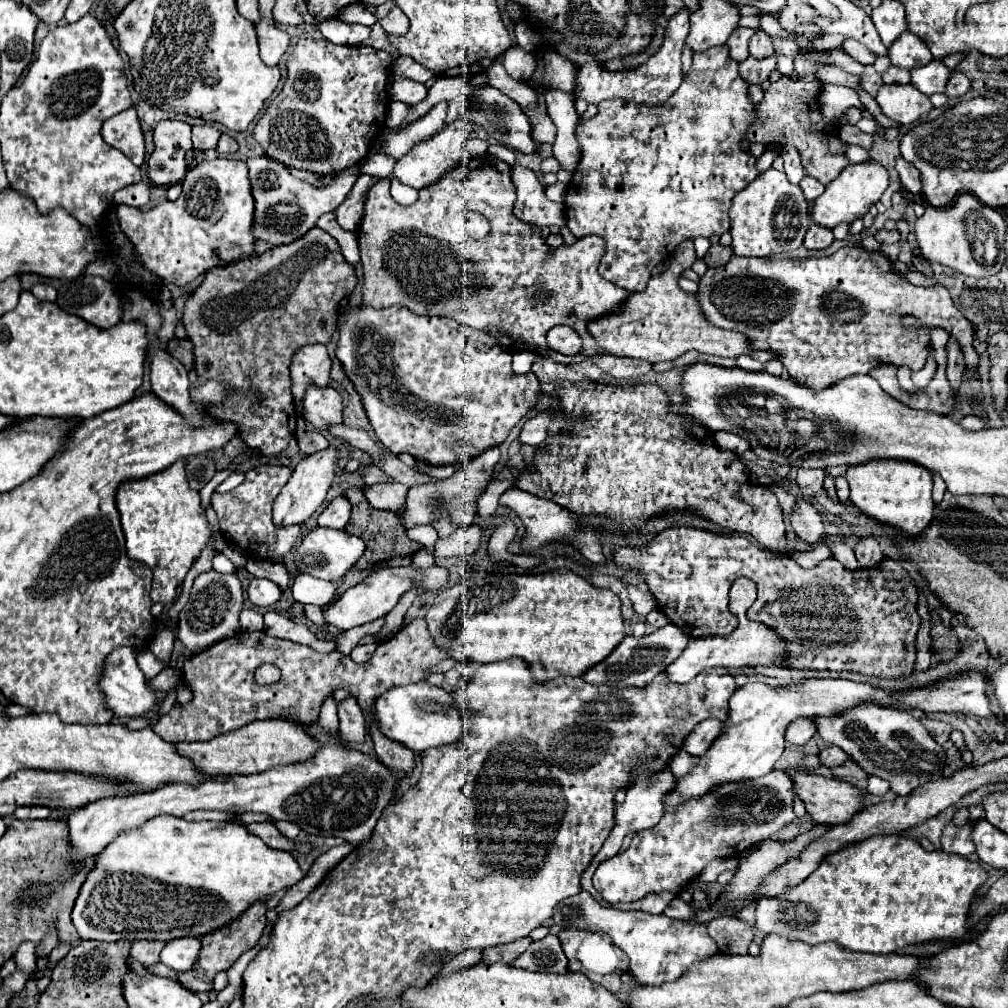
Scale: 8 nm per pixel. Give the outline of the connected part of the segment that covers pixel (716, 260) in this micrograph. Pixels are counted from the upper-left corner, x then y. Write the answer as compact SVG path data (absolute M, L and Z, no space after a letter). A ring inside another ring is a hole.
M711 245L709 247L709 251L707 251L707 255L703 257L703 261L705 261L705 265L707 267L721 267L721 265L725 265L729 259L733 257L733 249L731 247L723 247L723 245Z

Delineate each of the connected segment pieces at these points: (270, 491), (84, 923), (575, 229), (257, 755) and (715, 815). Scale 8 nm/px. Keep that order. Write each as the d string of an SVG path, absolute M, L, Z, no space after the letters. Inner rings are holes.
M261 465L257 469L247 471L245 481L234 490L227 493L213 493L211 507L219 517L221 533L227 537L231 545L239 545L247 557L253 559L281 559L285 557L297 541L303 537L303 525L293 527L275 527L271 521L271 507L283 485L289 481L291 469L289 467L267 467Z
M159 815L137 829L121 831L117 839L99 853L75 899L71 921L81 939L171 941L177 937L197 937L223 927L225 923L237 919L251 903L269 899L271 893L291 887L297 881L299 867L289 853L267 847L261 839L237 823L223 823L217 827L213 821L191 823L179 817Z
M727 45L711 47L693 55L691 71L673 93L671 103L645 107L643 103L609 99L599 103L599 113L593 119L581 119L575 127L583 155L565 195L567 227L575 237L593 233L605 237L607 251L601 259L599 273L607 281L627 291L643 291L651 269L671 257L681 241L729 231L733 195L743 191L757 177L757 159L739 147L747 127L755 119L755 105L749 101L749 85L741 79L737 67L739 63L729 57Z
M267 719L267 721L253 721L241 729L235 729L225 735L217 735L209 741L181 741L175 743L177 751L181 755L189 757L193 765L203 773L205 777L217 777L217 775L251 775L251 773L263 773L267 769L279 767L279 765L291 765L309 759L319 743L307 735L307 731L293 721L281 721L281 719Z
M773 769L759 779L727 783L701 799L687 801L675 813L665 813L655 827L635 833L625 851L597 867L593 885L609 905L633 903L663 889L679 891L709 861L735 857L743 841L747 851L793 821L797 821L793 813L793 783L785 771Z

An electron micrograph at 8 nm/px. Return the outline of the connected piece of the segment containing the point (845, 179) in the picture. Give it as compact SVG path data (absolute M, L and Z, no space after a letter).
M867 161L867 163L859 163L859 165L849 165L839 173L837 179L833 179L825 187L823 195L819 195L815 199L813 209L811 209L811 219L817 225L827 227L827 229L833 229L841 223L853 223L855 219L861 219L871 209L871 205L875 205L879 201L879 197L887 189L887 185L889 185L889 175L881 163Z

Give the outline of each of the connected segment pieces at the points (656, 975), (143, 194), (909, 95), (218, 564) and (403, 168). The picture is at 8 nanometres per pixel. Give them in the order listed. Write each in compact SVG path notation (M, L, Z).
M581 891L569 899L563 899L553 909L553 923L561 929L583 929L583 931L599 931L607 933L611 941L629 957L629 969L637 977L639 983L645 985L661 985L667 981L679 979L685 969L695 963L709 959L719 949L715 941L707 935L705 923L687 923L669 919L663 915L649 915L641 911L621 911L613 907L605 907L595 901L587 891Z
M145 181L133 183L129 187L123 187L121 191L117 191L117 195L113 197L117 205L129 205L129 207L143 207L145 203L149 203L149 185Z
M883 85L877 103L889 119L901 125L913 125L933 109L929 97L921 95L913 85Z
M217 553L217 555L215 555L215 559L213 559L213 569L219 571L219 573L233 573L233 571L235 571L233 563L231 563L223 553Z
M459 119L459 121L449 123L445 131L441 131L439 135L435 135L433 139L429 139L425 143L415 145L405 157L401 157L395 163L395 169L393 169L393 173L387 179L389 181L397 179L399 183L415 187L415 189L423 189L429 183L435 183L437 179L441 179L441 175L445 171L449 171L449 167L457 167L457 165L469 161L469 155L465 151L465 139L469 137L471 131L473 131L473 123L467 121L467 119Z

